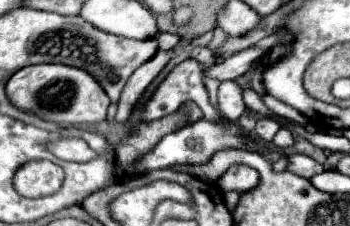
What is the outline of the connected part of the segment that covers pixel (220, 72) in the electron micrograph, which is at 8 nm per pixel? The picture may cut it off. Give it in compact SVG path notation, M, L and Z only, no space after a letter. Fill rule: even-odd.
M246 48L238 54L232 54L230 58L226 58L220 64L214 64L210 68L204 70L206 78L216 78L216 80L236 80L238 76L242 76L258 58L264 56L264 50L258 48Z

